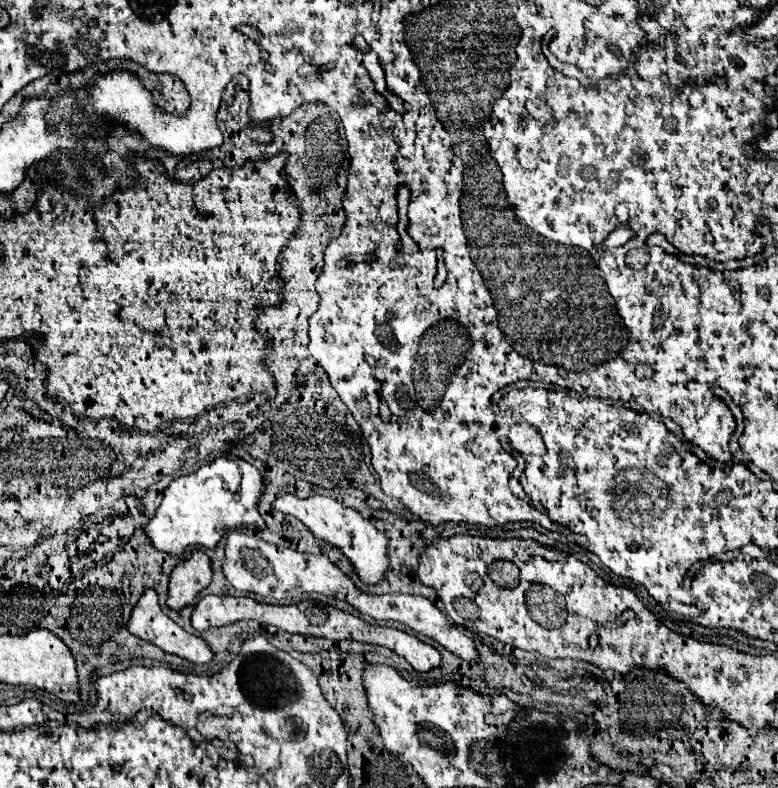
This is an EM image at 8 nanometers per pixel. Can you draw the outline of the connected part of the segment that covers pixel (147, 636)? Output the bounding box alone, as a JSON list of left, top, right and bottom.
[127,588,213,664]

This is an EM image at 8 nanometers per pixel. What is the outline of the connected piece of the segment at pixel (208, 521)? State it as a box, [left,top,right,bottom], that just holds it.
[145,456,263,556]

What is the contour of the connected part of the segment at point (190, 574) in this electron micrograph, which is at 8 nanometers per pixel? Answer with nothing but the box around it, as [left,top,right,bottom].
[167,550,211,610]

